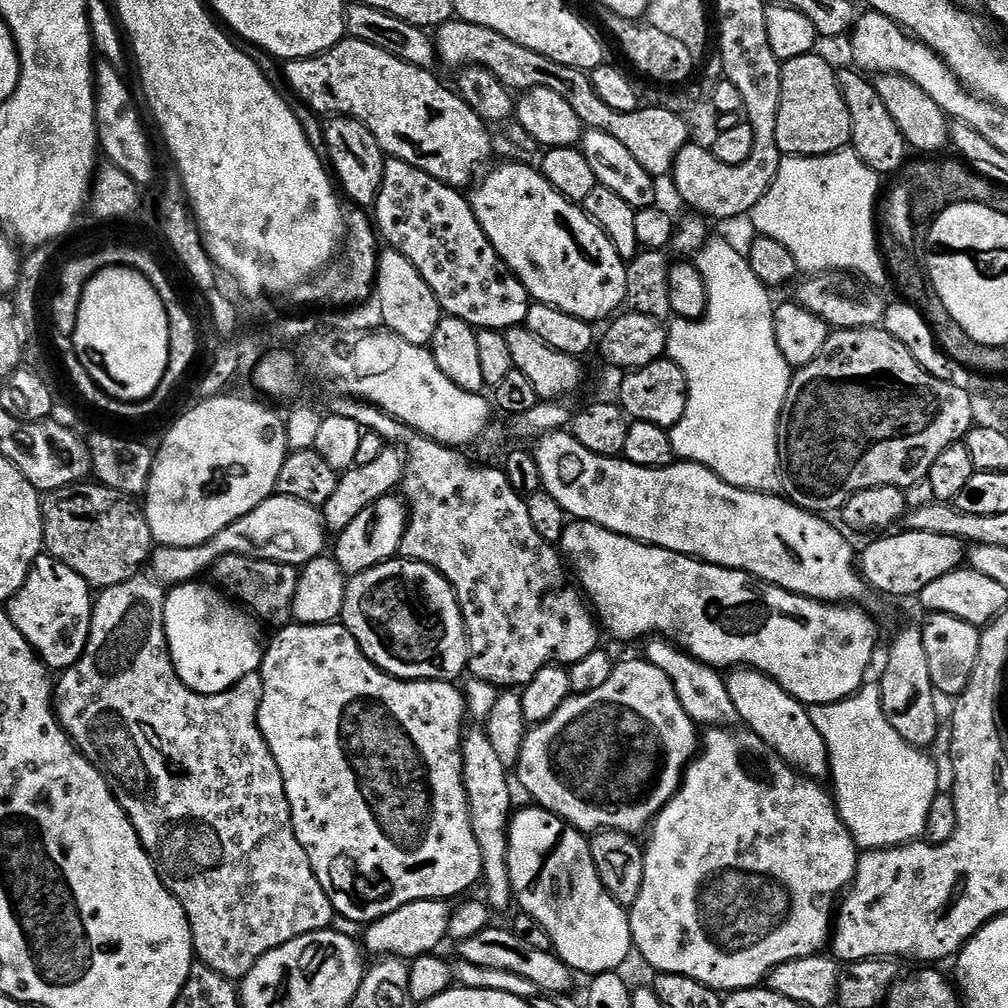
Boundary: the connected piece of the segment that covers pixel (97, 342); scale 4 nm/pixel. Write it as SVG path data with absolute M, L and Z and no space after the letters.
M124 267L106 268L98 271L85 285L80 309L77 311L76 330L70 340L76 343L75 354L90 378L94 378L97 386L112 399L121 402L145 402L151 396L155 397L166 374L173 339L162 298L140 272Z

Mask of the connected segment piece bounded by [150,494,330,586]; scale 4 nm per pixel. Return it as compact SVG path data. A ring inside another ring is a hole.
M273 494L255 507L250 514L231 523L219 531L214 538L196 547L166 547L153 549L150 561L151 571L155 579L168 586L186 584L209 571L213 564L224 556L250 556L256 560L269 560L279 564L295 564L303 566L314 558L325 555L330 544L330 533L324 523L324 513L309 503L300 502L296 498L286 498Z

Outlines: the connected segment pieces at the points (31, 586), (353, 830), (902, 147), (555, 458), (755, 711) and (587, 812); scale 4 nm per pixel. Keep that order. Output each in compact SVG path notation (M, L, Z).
M42 554L32 563L26 582L7 601L6 611L45 665L52 670L63 670L76 664L84 652L92 625L93 603L93 589L81 576L74 574L70 566Z
M289 623L288 627L281 628L275 633L273 640L267 641L264 650L264 663L260 666L260 677L264 683L262 690L262 702L258 710L258 718L256 721L260 723L262 734L266 738L266 746L270 746L270 754L274 754L274 762L278 762L278 770L282 770L282 782L286 790L286 798L290 802L290 814L292 815L292 825L294 826L294 834L298 838L298 842L302 846L302 850L306 850L306 858L310 858L310 866L314 870L314 874L318 878L318 882L322 886L322 890L326 890L326 894L332 903L333 913L337 917L345 916L348 920L353 920L356 924L367 926L372 921L382 918L386 914L390 914L394 910L398 910L402 906L406 906L410 902L418 902L419 900L446 900L451 901L452 896L463 897L467 888L472 888L481 883L484 871L482 870L482 850L478 850L478 841L474 838L474 826L470 826L470 806L466 798L466 786L464 785L464 737L466 735L466 727L464 728L464 720L466 721L466 696L463 691L456 689L455 683L447 680L399 680L397 676L390 676L381 668L377 668L375 664L369 662L365 658L363 650L358 646L358 642L350 634L350 630L344 627L343 623L335 624L298 624Z
M841 67L836 77L838 86L842 90L842 98L846 98L846 106L850 110L851 151L855 152L857 158L866 166L870 166L870 170L874 170L881 177L887 178L891 172L899 173L910 156L908 143L902 138L902 130L898 130L894 118L890 118L890 110L886 110L882 98L878 98L875 83L867 75L851 67L848 68Z
M561 430L547 433L535 441L534 455L538 462L538 471L542 474L544 483L543 491L549 492L562 505L562 510L568 512L569 517L594 522L611 532L617 532L619 536L625 536L631 540L638 540L642 544L652 544L655 548L665 548L671 552L677 552L683 556L695 556L697 560L704 561L709 566L717 568L736 568L740 572L746 572L757 580L763 580L766 584L773 584L779 588L784 588L787 592L793 592L799 596L805 596L811 600L822 600L826 604L839 604L841 602L860 602L866 593L864 577L861 576L858 567L858 556L848 545L848 540L843 536L845 533L839 527L827 524L827 519L821 518L815 512L808 512L805 508L800 508L791 500L780 494L769 494L766 492L747 492L745 488L736 488L733 484L728 484L718 474L714 474L709 468L702 467L701 464L690 464L687 462L673 462L665 468L647 468L646 466L634 466L629 460L617 458L615 456L599 456L590 454L582 442L578 442L572 437L571 431Z
M741 666L727 673L726 690L730 690L734 710L738 710L740 715L740 724L747 731L758 734L762 742L769 744L800 775L817 782L823 781L823 776L825 779L829 775L826 742L822 734L818 734L818 726L814 726L808 708L786 694L786 690L778 686L778 682L774 682L763 672Z
M637 658L625 664L617 663L610 679L598 686L598 690L569 696L546 722L529 727L514 776L520 779L521 786L536 799L533 801L539 807L561 816L582 833L595 834L613 828L640 834L678 791L684 771L697 755L698 726L690 714L682 710L682 702L678 702L670 678L650 661Z

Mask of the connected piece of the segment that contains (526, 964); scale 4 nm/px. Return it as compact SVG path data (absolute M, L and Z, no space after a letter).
M493 926L482 930L482 934L474 934L474 938L459 941L459 959L473 963L474 966L490 967L494 970L509 971L521 978L528 978L530 982L540 987L541 993L553 998L559 998L571 993L574 972L560 960L554 951L533 950L519 940L507 927Z

